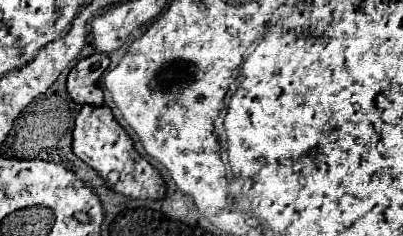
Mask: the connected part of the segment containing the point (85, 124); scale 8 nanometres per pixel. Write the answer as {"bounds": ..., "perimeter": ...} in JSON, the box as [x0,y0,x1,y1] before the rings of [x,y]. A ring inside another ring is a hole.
{"bounds":[73,105,165,199],"perimeter":[[[83,105],[75,119],[75,131],[73,131],[73,153],[85,161],[91,169],[95,169],[103,179],[109,171],[119,171],[119,181],[111,185],[117,193],[131,197],[131,199],[163,199],[165,195],[165,183],[159,171],[145,161],[133,145],[133,139],[127,135],[127,131],[115,121],[111,109],[107,105]]]}

